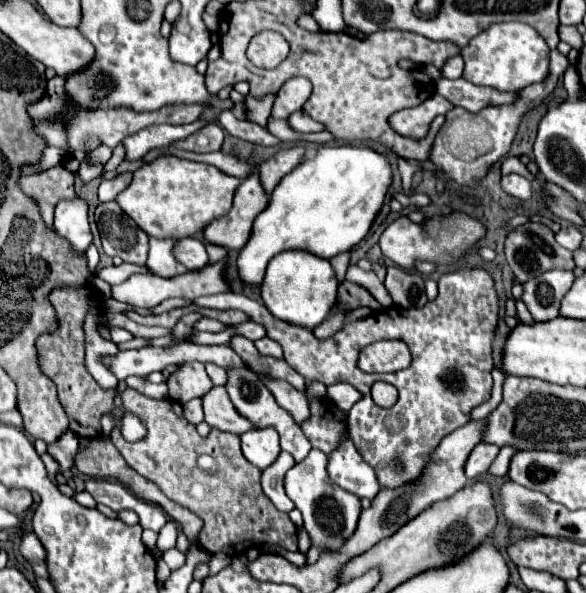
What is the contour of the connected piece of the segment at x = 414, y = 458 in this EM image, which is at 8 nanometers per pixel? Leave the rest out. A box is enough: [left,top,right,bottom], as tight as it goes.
[195,269,499,487]

